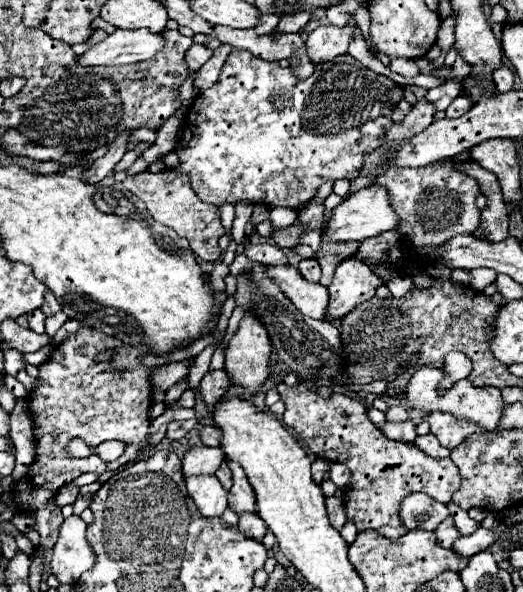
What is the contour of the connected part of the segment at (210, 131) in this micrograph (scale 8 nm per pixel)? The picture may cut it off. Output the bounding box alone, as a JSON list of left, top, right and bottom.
[176,49,404,209]

